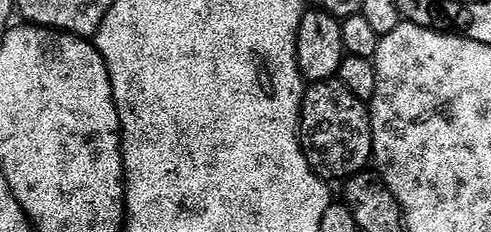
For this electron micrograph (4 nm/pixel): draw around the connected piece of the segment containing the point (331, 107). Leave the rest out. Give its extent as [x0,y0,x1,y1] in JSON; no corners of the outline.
[300,77,374,181]

